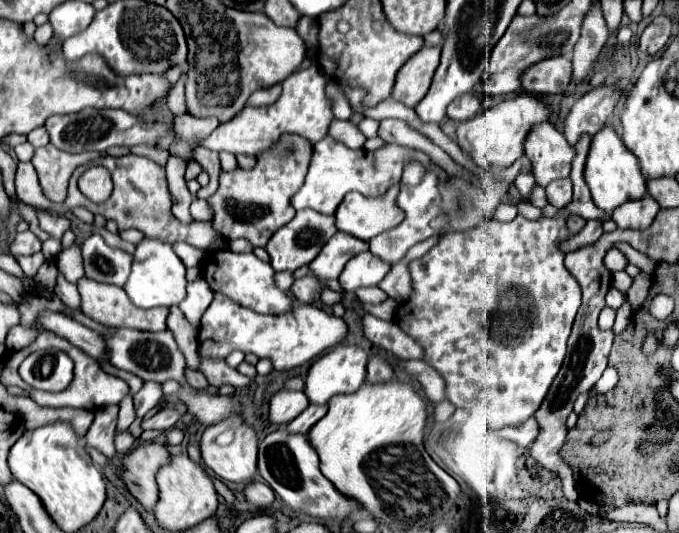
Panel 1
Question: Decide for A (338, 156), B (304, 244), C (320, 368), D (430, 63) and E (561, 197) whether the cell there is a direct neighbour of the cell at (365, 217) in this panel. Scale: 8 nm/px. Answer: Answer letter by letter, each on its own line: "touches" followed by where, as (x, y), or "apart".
A: touches (364, 195)
B: touches (335, 223)
C: apart
D: apart
E: apart

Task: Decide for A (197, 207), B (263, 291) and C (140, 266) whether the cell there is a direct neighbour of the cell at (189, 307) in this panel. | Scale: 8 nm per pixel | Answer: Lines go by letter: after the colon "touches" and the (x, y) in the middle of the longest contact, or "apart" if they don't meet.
A: apart
B: touches (208, 285)
C: touches (185, 295)

